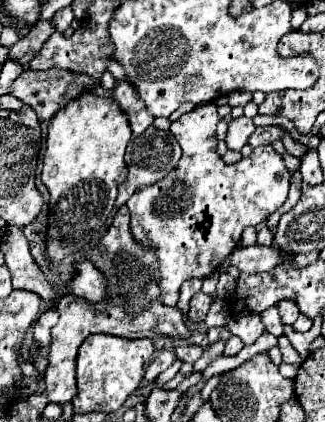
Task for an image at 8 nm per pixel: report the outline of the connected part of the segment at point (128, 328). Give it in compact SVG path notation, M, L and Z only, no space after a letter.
M122 205L112 221L112 225L108 227L106 235L98 241L98 245L86 255L88 261L94 263L94 267L98 267L98 271L106 277L108 289L110 289L110 301L98 301L98 303L88 303L88 301L80 301L74 295L64 295L58 301L58 313L60 319L58 323L52 327L52 345L50 345L50 357L48 357L48 369L46 369L46 395L48 401L64 405L70 403L76 397L76 355L78 355L78 347L82 345L82 341L92 335L92 333L108 333L108 335L116 335L116 337L126 337L126 339L144 339L144 337L156 337L156 335L164 335L164 337L180 337L180 339L188 339L192 335L192 331L184 325L182 321L182 313L176 307L166 307L162 305L162 301L158 301L160 297L160 289L158 289L158 257L154 253L154 249L146 249L142 245L138 245L134 241L134 235L130 233L130 211L126 205Z

